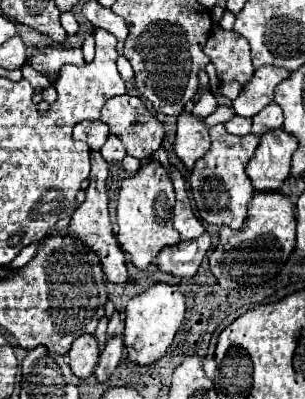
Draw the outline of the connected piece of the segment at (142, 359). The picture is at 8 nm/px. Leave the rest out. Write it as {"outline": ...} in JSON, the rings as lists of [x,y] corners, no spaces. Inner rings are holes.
{"outline":[[[153,283],[143,293],[135,295],[125,309],[125,349],[127,357],[137,365],[149,365],[157,361],[165,351],[169,349],[175,333],[179,331],[183,319],[185,319],[185,303],[187,297],[179,289],[179,285],[171,283]]]}

